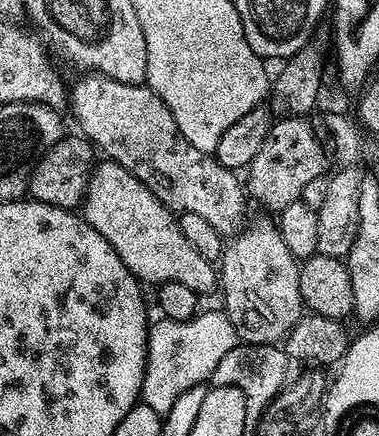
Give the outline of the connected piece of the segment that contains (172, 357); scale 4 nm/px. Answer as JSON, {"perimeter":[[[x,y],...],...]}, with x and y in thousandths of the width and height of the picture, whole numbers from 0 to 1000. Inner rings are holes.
{"perimeter":[[[578,706],[541,711],[485,739],[422,727],[420,739],[401,736],[391,745],[388,833],[372,906],[375,929],[391,943],[398,938],[409,950],[446,947],[470,927],[480,904],[499,901],[522,876],[544,878],[562,844],[583,835],[583,823],[633,791],[636,780],[596,716]]]}

